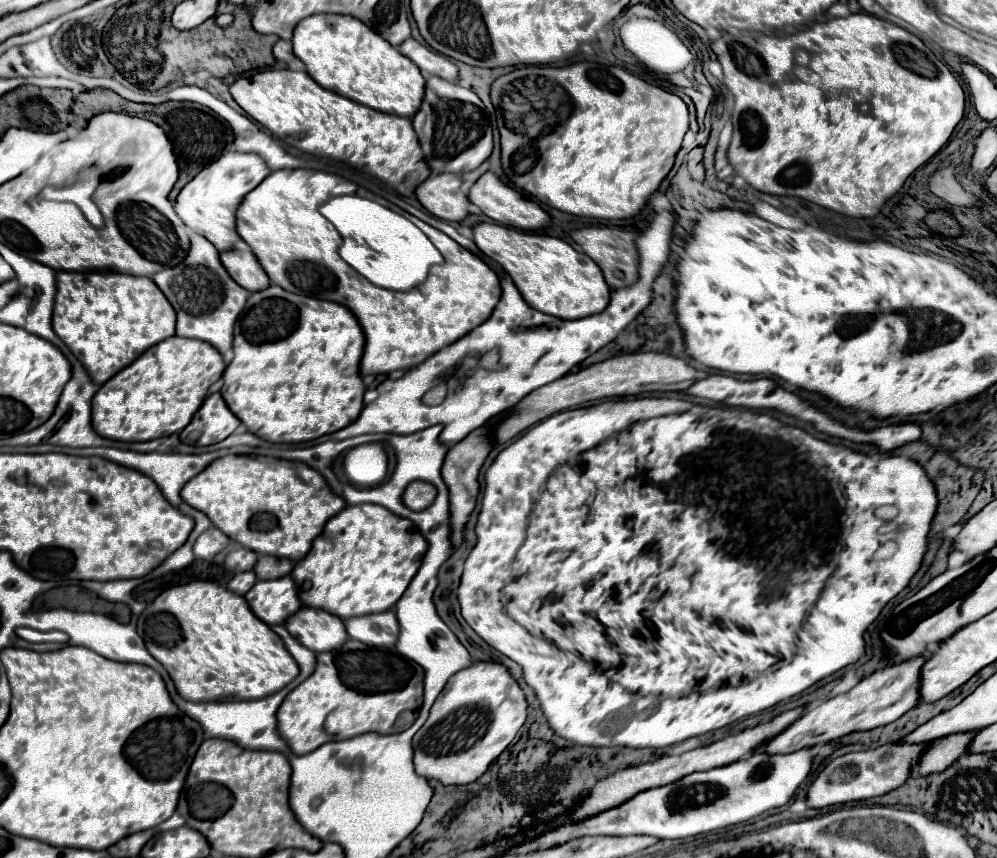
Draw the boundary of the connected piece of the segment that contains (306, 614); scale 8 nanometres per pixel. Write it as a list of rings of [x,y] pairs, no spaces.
[[[309,606],[295,612],[285,626],[305,648],[311,648],[313,652],[336,651],[343,645],[343,640],[349,638],[339,616]]]

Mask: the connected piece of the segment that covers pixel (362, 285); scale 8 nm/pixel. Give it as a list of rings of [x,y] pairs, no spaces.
[[[271,172],[271,176],[267,176],[259,188],[249,192],[239,206],[237,232],[251,246],[267,276],[275,284],[287,292],[343,304],[355,314],[367,336],[365,354],[361,358],[361,376],[411,370],[441,348],[463,338],[475,326],[483,324],[501,298],[501,286],[495,272],[483,260],[467,252],[447,234],[411,214],[409,220],[423,230],[445,262],[431,268],[427,280],[411,292],[391,292],[371,286],[369,280],[355,274],[351,266],[341,260],[337,252],[341,246],[341,236],[329,228],[329,222],[317,210],[333,196],[355,192],[357,186],[353,182],[327,172]]]

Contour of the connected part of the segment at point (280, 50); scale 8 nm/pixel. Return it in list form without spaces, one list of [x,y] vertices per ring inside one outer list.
[[[279,40],[275,46],[273,46],[273,54],[277,60],[289,64],[291,60],[295,60],[295,54],[293,54],[293,48],[291,48],[291,42],[285,42],[285,40]]]

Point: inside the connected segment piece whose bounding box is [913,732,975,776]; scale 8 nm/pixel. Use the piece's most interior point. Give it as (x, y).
(945, 751)

